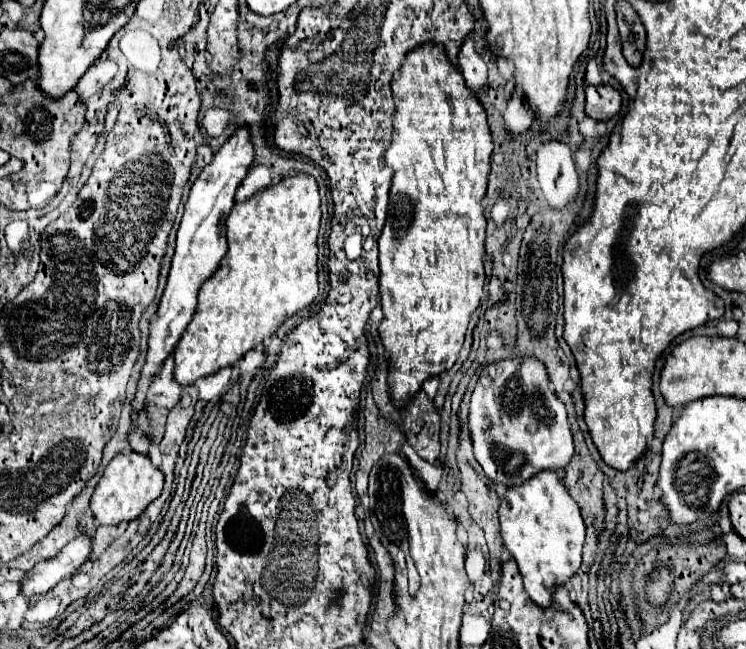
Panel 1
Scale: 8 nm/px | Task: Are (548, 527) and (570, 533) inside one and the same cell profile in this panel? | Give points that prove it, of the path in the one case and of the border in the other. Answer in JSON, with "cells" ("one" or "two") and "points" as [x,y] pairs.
{"cells":"one","points":[[556,536]]}

